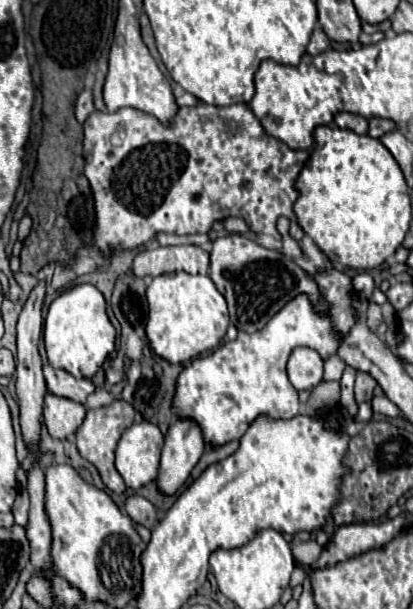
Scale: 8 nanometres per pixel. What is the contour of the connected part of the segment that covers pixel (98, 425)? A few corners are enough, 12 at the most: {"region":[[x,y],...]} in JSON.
{"region":[[123,400],[87,410],[77,428],[79,454],[115,494],[125,482],[115,448],[133,424]]}

